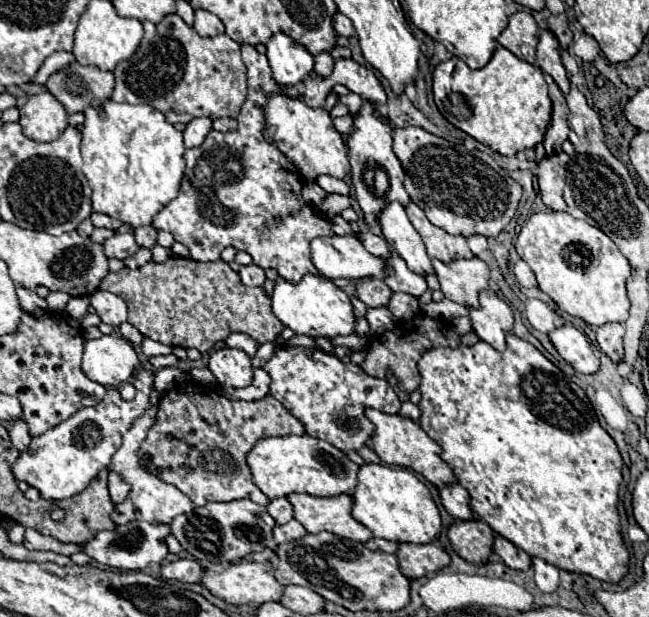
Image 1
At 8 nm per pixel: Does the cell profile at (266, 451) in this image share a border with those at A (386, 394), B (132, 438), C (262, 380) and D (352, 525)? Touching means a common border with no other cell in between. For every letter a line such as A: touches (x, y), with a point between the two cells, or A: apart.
A: touches (325, 442)
B: apart
C: apart
D: touches (318, 495)

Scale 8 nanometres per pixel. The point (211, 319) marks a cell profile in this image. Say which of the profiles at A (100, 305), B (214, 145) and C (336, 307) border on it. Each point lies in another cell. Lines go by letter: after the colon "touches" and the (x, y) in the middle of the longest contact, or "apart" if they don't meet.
A: touches (120, 297)
B: touches (202, 261)
C: touches (274, 314)

